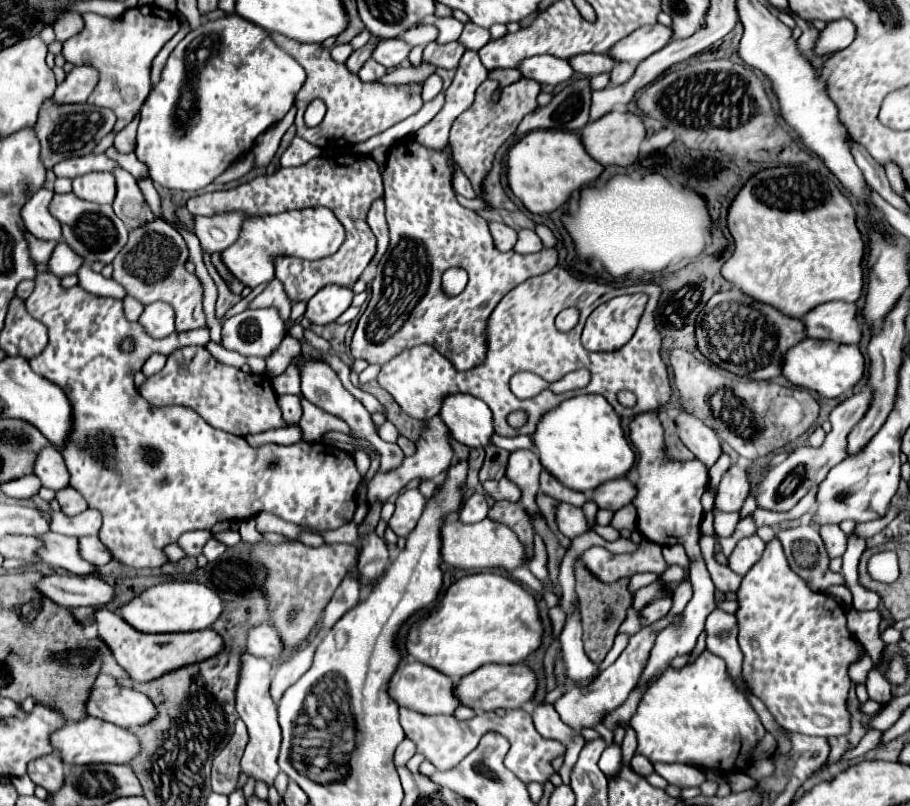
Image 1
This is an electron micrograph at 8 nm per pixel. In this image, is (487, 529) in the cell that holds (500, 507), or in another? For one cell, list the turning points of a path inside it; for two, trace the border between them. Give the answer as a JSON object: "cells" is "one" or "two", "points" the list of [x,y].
{"cells":"two","points":[[488,517],[511,528],[520,539],[520,542],[526,545],[530,559]]}

